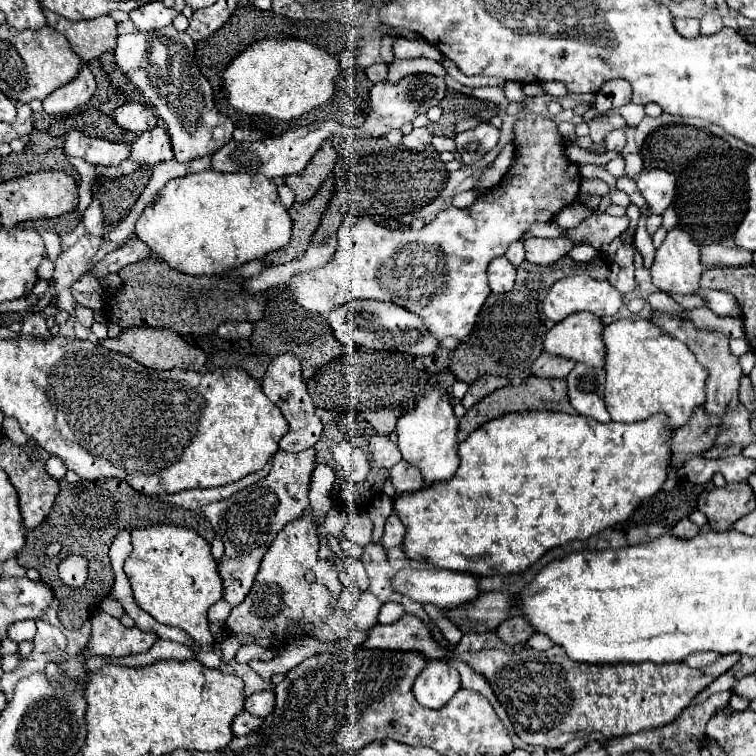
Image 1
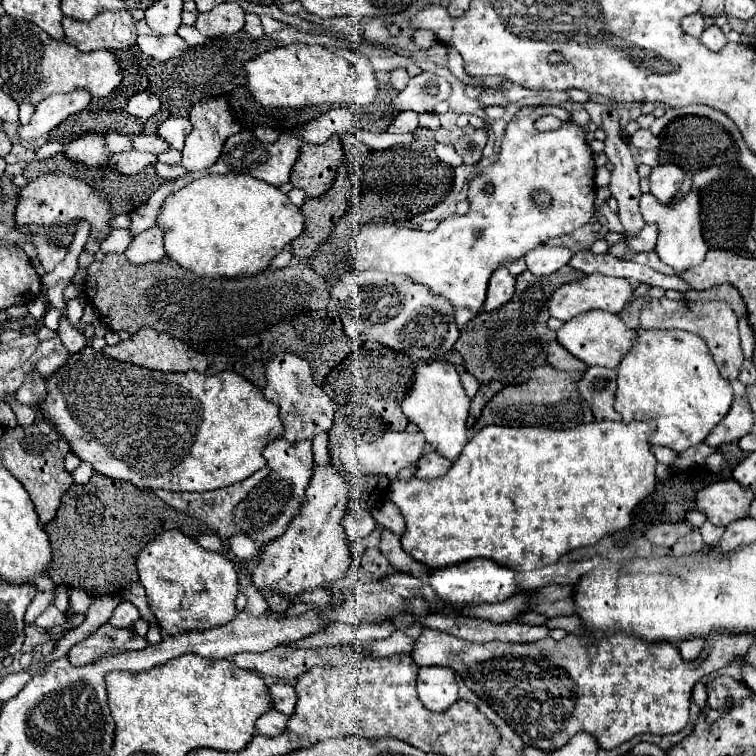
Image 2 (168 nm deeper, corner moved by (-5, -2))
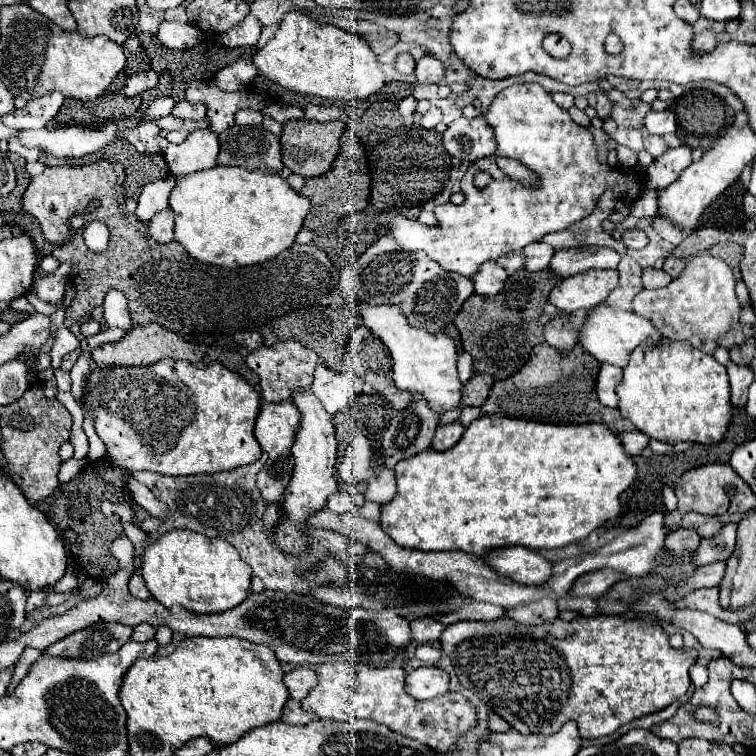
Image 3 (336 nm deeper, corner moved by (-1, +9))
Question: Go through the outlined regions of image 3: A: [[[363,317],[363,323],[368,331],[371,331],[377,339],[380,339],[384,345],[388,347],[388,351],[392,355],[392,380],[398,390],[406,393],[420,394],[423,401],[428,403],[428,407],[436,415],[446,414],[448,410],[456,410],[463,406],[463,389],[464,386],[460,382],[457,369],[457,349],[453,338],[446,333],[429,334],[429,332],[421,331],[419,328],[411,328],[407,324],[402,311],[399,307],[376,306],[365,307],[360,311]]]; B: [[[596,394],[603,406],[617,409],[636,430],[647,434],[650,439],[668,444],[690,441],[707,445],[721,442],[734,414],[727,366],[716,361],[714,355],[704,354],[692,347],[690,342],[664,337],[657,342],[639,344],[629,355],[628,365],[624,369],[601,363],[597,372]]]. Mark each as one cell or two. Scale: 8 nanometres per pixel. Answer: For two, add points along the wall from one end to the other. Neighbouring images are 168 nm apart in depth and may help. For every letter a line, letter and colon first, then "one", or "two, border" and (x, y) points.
A: one
B: two, border (623, 369), (621, 380), (615, 387), (615, 394), (618, 397), (617, 408)

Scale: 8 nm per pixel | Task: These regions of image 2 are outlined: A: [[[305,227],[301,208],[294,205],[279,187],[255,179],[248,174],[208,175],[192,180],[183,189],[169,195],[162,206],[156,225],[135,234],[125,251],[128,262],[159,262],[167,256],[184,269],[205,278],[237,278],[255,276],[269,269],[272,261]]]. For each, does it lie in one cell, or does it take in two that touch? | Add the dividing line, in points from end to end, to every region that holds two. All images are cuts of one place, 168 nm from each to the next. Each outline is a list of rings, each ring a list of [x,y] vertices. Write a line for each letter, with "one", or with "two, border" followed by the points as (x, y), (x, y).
A: two, border (155, 225), (163, 233), (163, 247), (166, 255)

